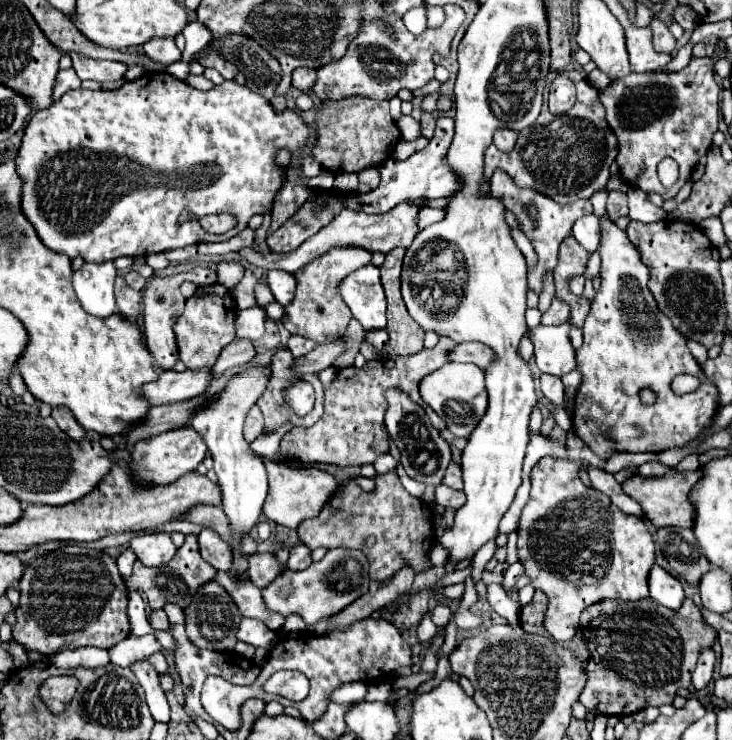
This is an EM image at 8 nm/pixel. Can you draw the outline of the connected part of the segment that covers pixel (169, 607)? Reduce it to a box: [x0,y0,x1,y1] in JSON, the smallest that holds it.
[164,603,261,724]

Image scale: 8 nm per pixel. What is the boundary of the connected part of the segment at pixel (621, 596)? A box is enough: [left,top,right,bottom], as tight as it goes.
[517,456,655,642]

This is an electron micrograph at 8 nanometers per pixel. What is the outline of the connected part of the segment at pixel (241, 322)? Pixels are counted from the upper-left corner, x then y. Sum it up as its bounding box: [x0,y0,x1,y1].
[235,306,265,340]

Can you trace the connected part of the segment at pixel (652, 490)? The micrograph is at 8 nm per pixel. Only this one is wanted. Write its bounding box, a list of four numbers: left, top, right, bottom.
[623,470,701,528]

